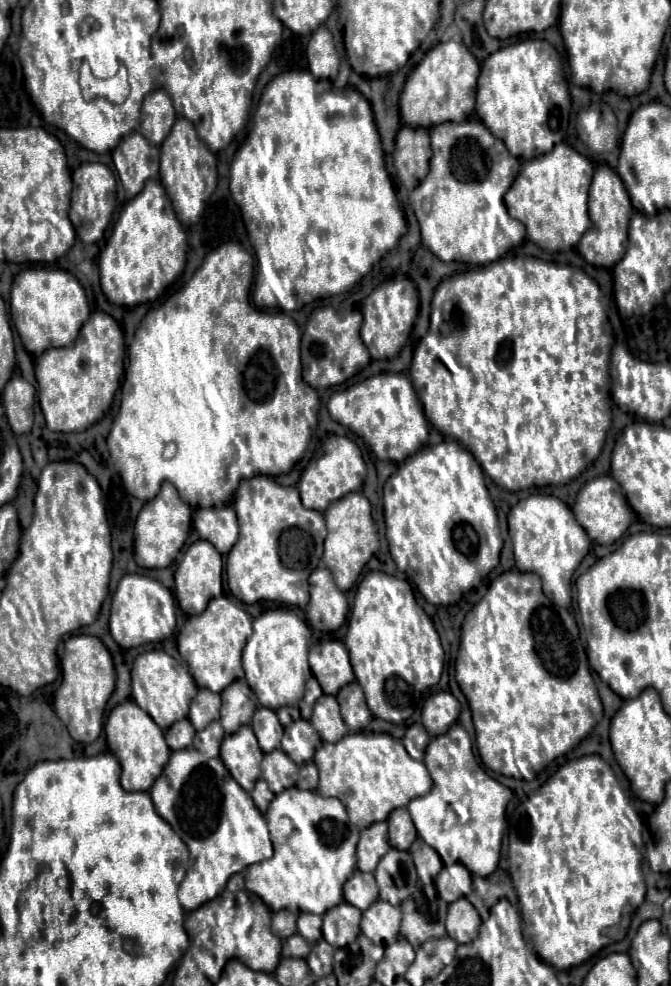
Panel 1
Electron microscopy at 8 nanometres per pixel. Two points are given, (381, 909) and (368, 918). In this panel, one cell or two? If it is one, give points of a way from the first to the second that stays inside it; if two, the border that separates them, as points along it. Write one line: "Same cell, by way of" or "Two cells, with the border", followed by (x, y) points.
Same cell, by way of (373, 910)

